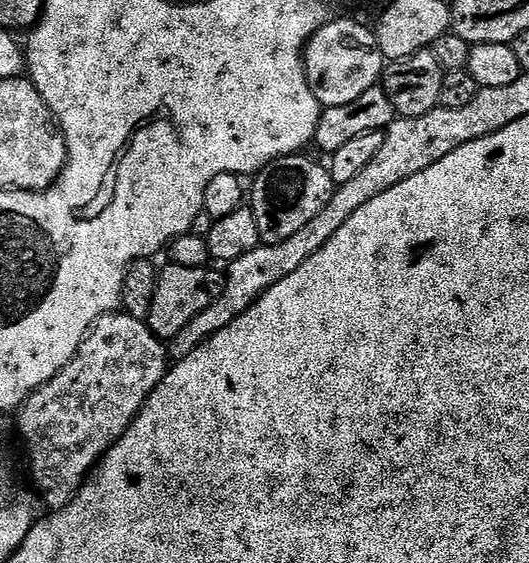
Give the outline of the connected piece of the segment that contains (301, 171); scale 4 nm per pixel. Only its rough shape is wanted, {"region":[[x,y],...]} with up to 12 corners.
{"region":[[278,157],[252,178],[266,245],[291,239],[331,203],[328,168]]}

